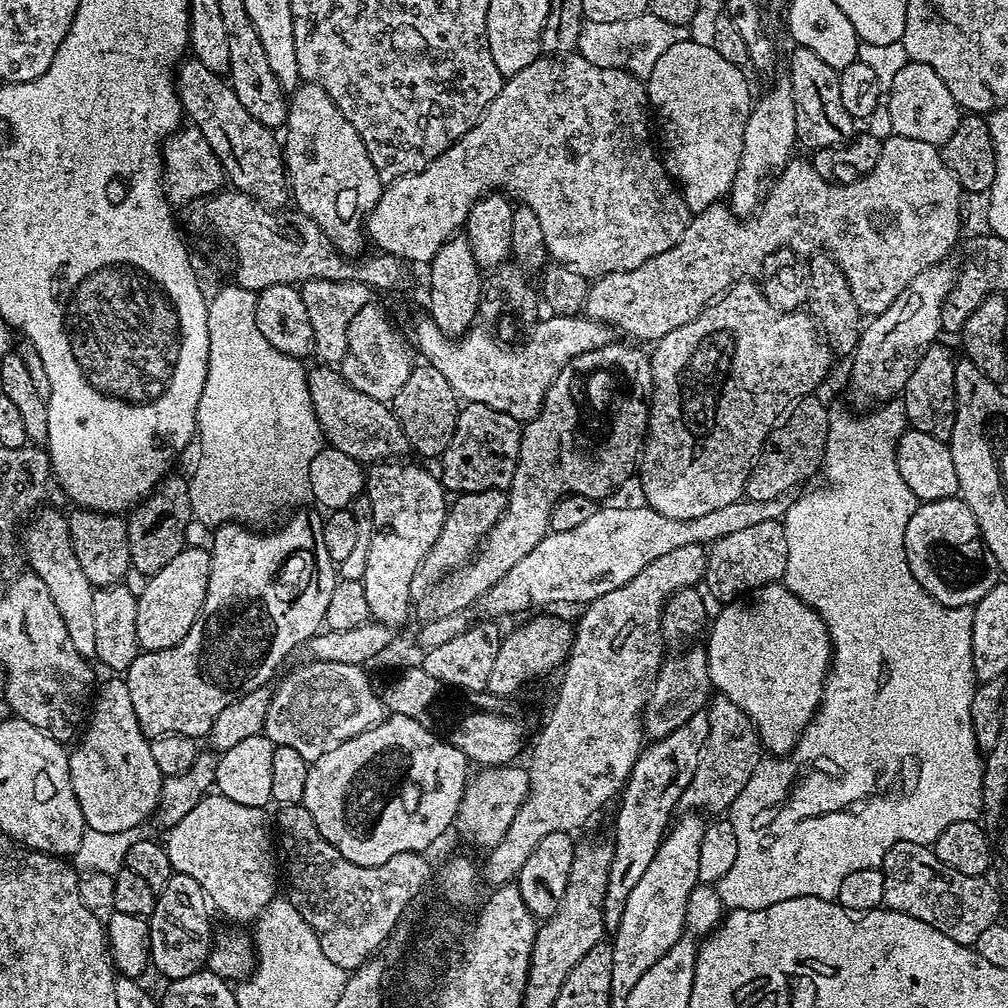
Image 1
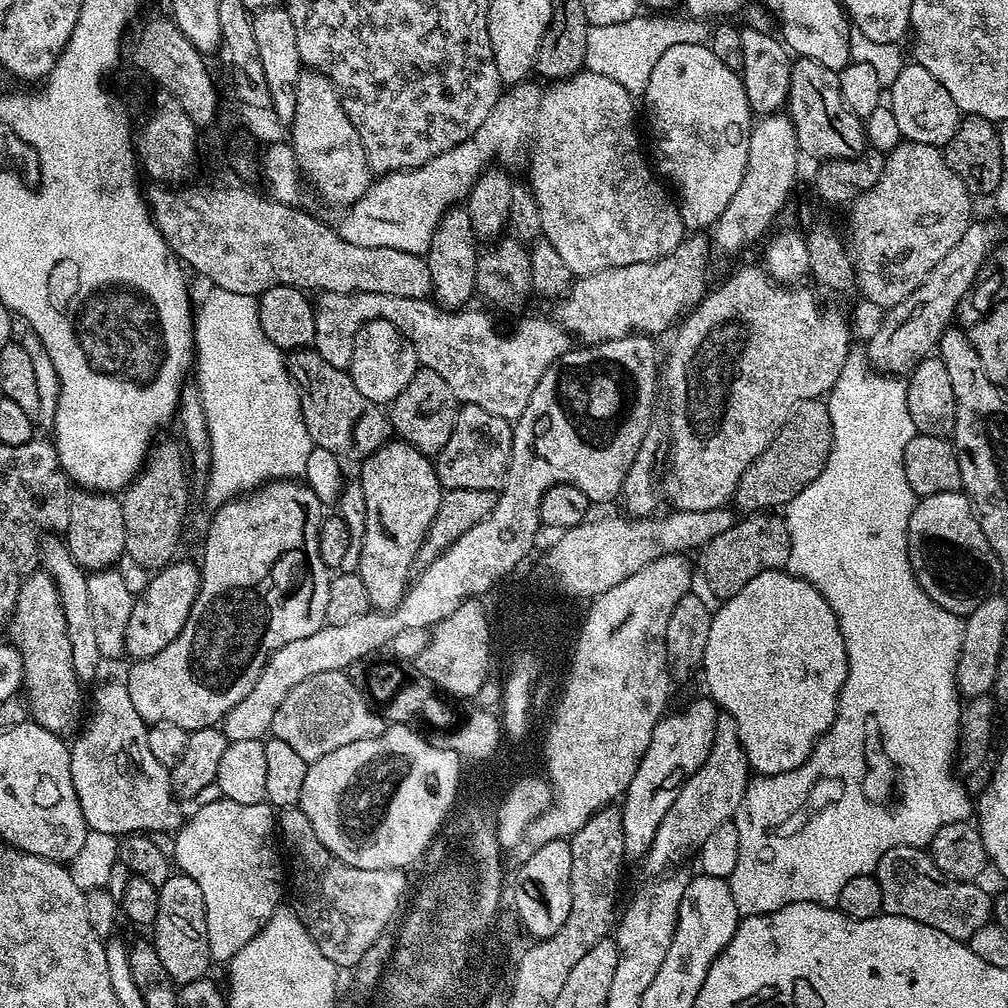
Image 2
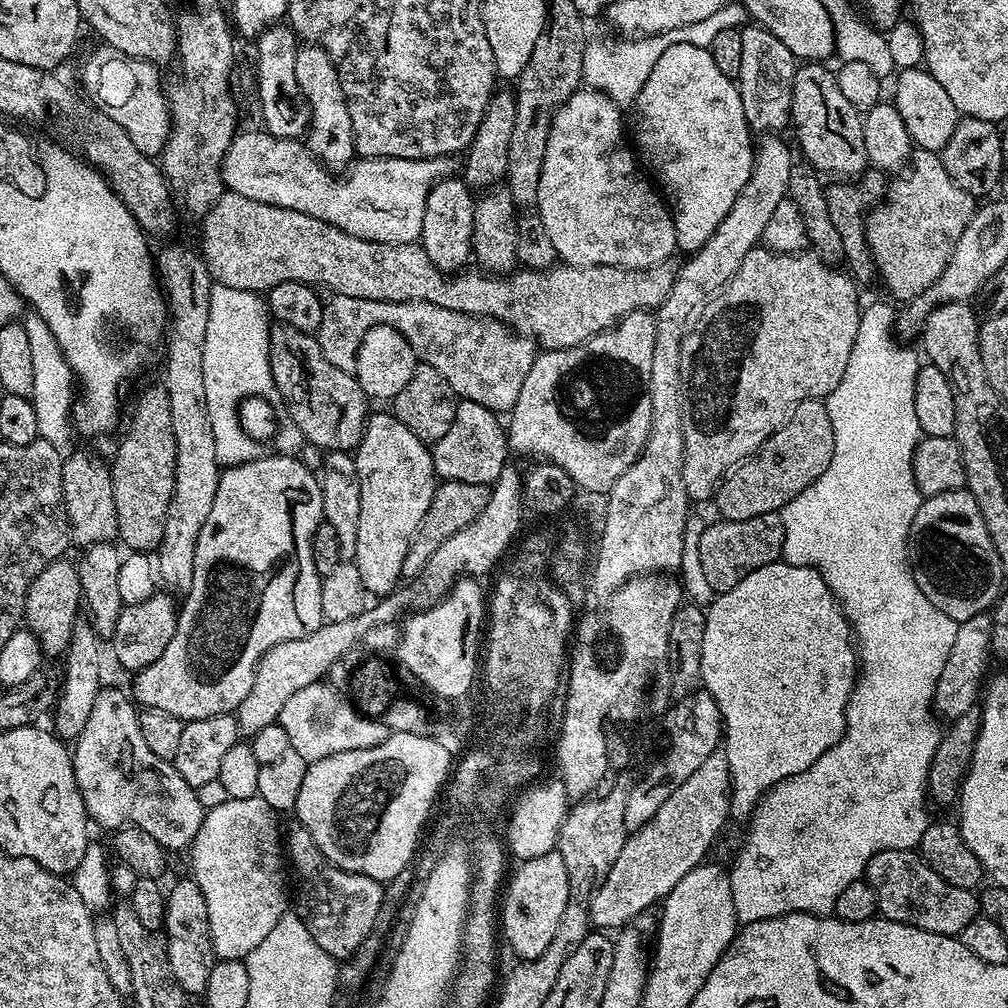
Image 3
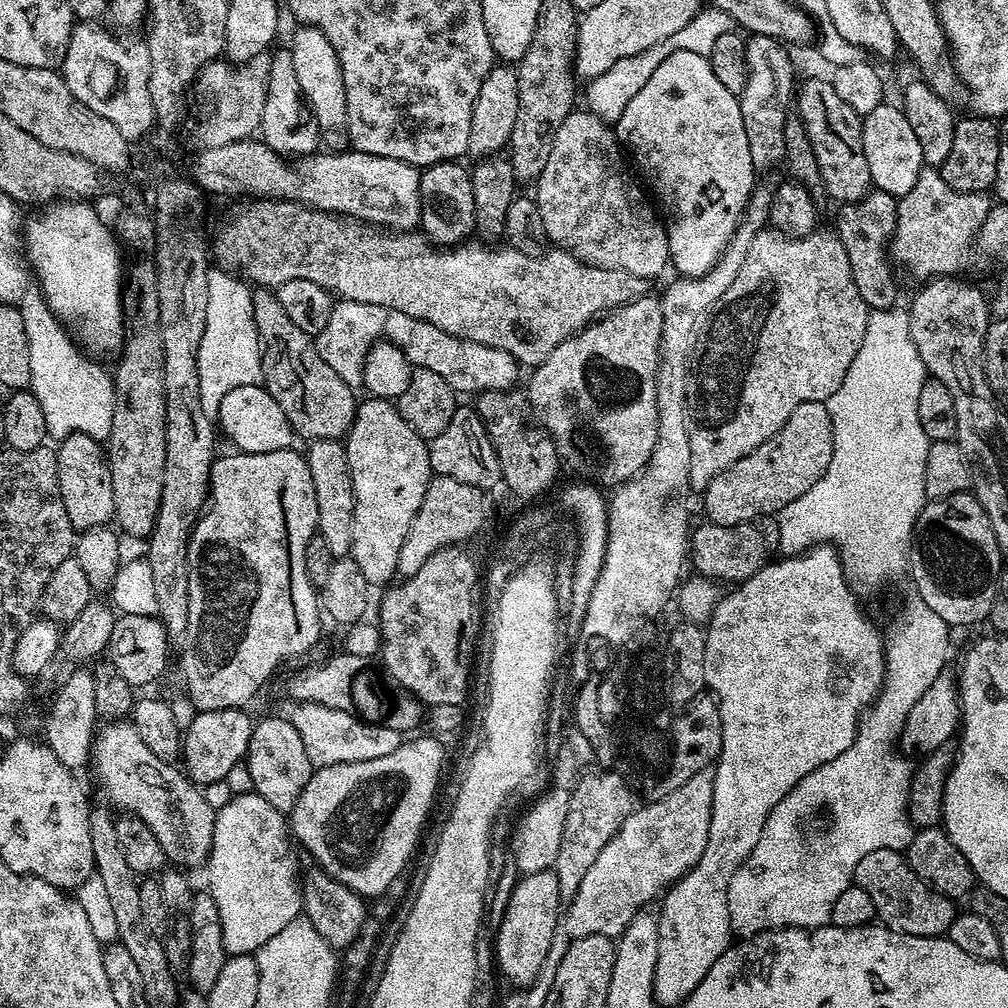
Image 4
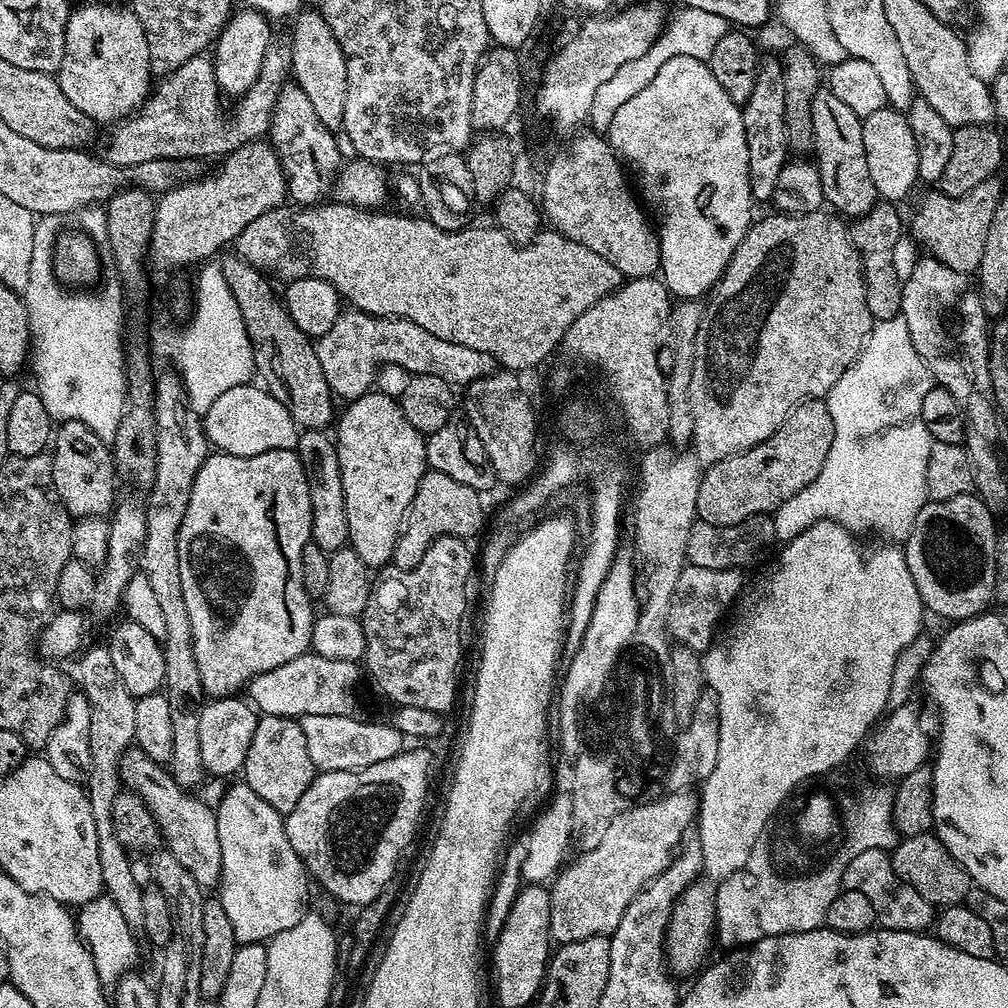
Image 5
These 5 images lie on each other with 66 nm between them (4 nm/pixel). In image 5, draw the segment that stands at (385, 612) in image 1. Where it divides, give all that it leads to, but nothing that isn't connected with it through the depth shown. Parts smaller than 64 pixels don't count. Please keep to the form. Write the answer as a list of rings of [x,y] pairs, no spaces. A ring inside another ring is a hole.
[[[369,390],[357,400],[347,401],[344,413],[335,421],[334,441],[341,467],[342,489],[345,494],[346,522],[349,523],[348,544],[356,551],[358,558],[366,562],[370,570],[380,570],[392,564],[394,546],[400,537],[408,515],[408,507],[414,502],[418,482],[422,482],[428,468],[426,440],[402,414],[399,403],[386,393]]]

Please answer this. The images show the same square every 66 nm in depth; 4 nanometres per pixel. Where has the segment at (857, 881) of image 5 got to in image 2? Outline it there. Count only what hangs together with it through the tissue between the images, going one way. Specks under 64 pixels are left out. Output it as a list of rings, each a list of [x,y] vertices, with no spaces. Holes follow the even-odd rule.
[[[899,844],[886,850],[874,875],[878,886],[882,886],[882,906],[887,915],[914,918],[914,922],[934,926],[934,930],[942,930],[942,934],[950,934],[950,938],[965,942],[992,920],[993,897],[987,896],[979,888],[979,883],[955,880],[938,870],[924,848]]]

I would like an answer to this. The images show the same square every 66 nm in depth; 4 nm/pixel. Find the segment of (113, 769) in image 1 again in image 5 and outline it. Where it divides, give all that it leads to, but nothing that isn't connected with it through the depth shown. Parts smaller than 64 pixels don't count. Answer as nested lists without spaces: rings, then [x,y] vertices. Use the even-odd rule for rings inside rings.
[[[128,750],[120,760],[121,781],[146,802],[159,824],[161,837],[170,851],[205,890],[219,885],[222,872],[222,848],[218,835],[216,810],[181,787],[169,769],[155,763],[139,750]]]

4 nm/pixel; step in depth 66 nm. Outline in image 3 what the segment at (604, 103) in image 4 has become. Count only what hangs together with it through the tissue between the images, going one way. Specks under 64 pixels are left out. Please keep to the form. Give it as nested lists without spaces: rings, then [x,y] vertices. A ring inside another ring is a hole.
[[[730,2],[718,14],[710,14],[710,18],[702,18],[702,22],[694,22],[690,26],[682,26],[678,30],[663,32],[661,36],[641,36],[639,38],[628,38],[624,44],[615,44],[612,40],[589,39],[584,57],[582,58],[583,83],[589,89],[603,92],[610,97],[615,104],[621,106],[631,105],[646,86],[646,78],[650,78],[650,70],[658,63],[658,58],[670,50],[675,44],[689,44],[699,48],[711,49],[714,37],[722,34],[722,30],[740,28],[749,23],[750,17],[743,3]]]

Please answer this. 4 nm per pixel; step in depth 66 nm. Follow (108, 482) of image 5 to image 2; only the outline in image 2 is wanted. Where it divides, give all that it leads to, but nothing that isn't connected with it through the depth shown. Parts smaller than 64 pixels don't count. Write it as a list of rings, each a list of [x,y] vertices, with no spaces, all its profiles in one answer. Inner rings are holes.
[[[76,490],[71,493],[70,522],[66,529],[68,552],[89,573],[111,569],[119,556],[125,555],[126,522],[122,518],[122,506],[115,495],[91,490]]]

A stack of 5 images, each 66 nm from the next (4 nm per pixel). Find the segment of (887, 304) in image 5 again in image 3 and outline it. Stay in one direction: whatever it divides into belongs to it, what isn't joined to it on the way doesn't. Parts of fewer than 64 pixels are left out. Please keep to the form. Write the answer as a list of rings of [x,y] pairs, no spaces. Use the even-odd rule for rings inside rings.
[[[869,167],[864,175],[851,182],[832,182],[826,188],[826,202],[830,206],[830,222],[838,230],[838,238],[842,238],[842,251],[847,271],[857,285],[863,286],[877,279],[876,263],[868,245],[866,217],[886,196],[885,173],[876,167]]]

